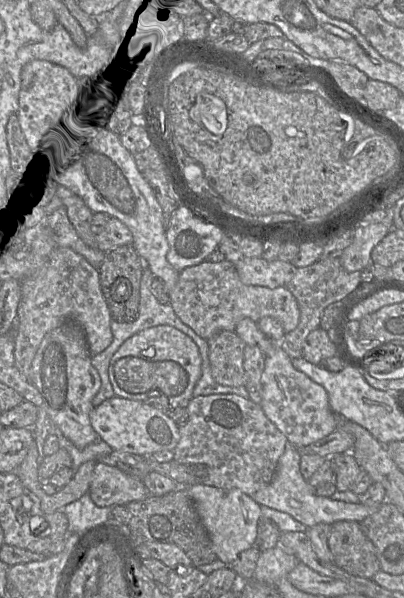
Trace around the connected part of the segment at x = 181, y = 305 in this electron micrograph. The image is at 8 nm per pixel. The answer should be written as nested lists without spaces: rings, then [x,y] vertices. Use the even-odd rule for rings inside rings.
[[[226,259],[221,262],[204,260],[181,270],[169,297],[170,304],[180,320],[206,340],[221,331],[234,331],[237,323],[246,317],[256,322],[262,317],[274,317],[281,322],[285,333],[293,331],[300,319],[298,302],[286,286],[268,288],[246,285],[240,280],[235,264]]]

